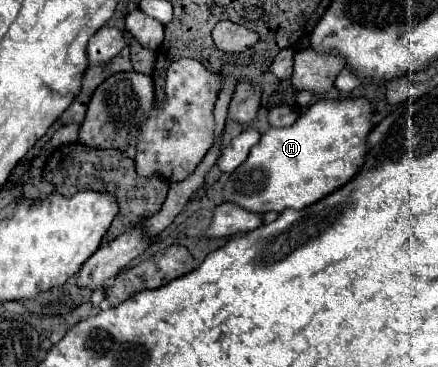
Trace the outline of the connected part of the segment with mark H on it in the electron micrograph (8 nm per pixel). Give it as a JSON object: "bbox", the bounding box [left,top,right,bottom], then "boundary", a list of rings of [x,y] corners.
{"bbox":[223,98,375,212],"boundary":[[[341,98],[341,100],[319,100],[305,114],[301,114],[291,126],[269,128],[261,140],[251,148],[249,158],[229,176],[229,182],[223,188],[223,198],[235,202],[251,212],[283,212],[287,208],[301,210],[317,200],[329,196],[347,184],[365,164],[367,156],[367,136],[373,130],[373,112],[375,106],[367,98]]]}

